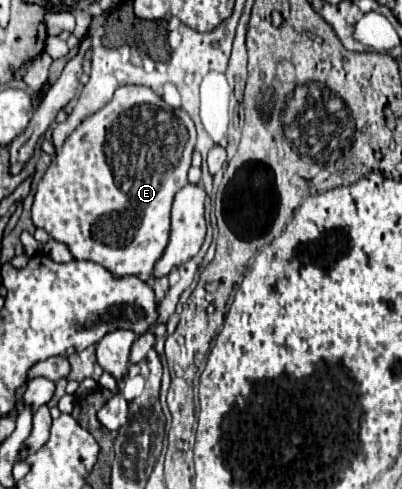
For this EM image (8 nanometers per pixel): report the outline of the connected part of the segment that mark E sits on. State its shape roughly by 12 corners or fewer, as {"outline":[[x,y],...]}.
{"outline":[[120,87],[52,159],[32,221],[146,279],[196,129]]}

